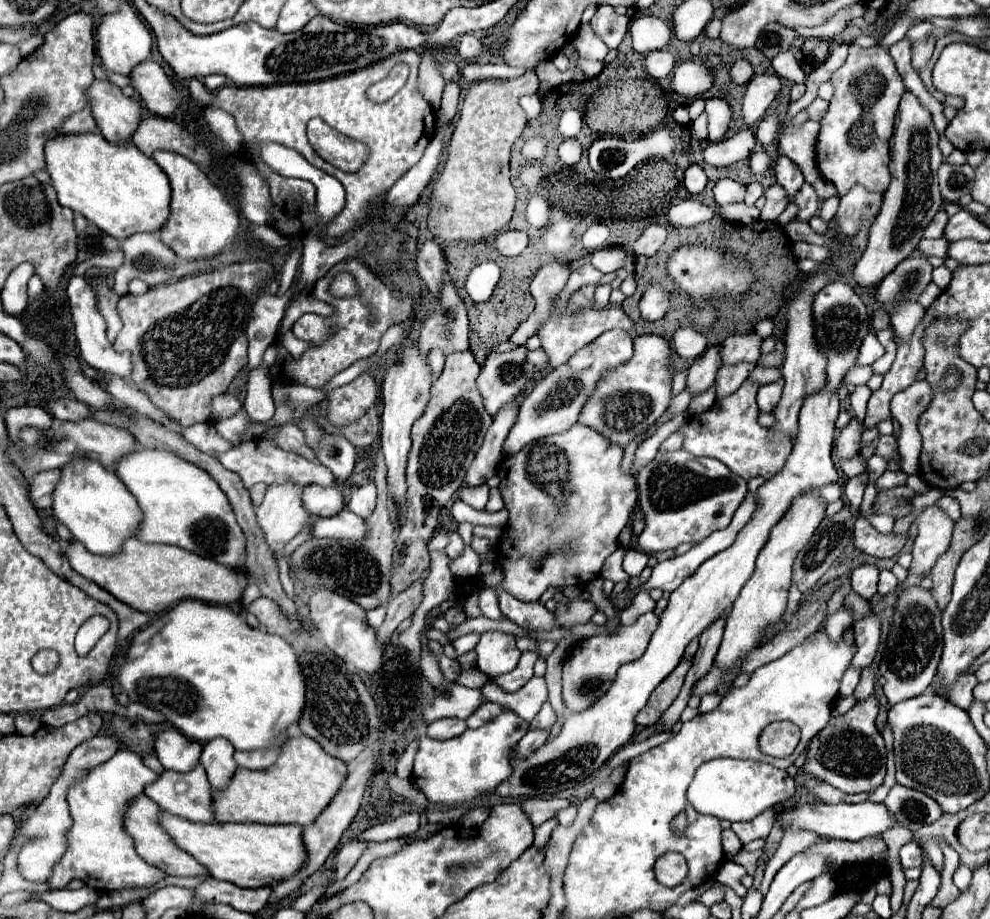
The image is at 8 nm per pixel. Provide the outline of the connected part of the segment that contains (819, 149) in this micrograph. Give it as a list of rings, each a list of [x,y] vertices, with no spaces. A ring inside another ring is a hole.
[[[852,43],[846,63],[832,73],[830,83],[834,95],[828,113],[820,121],[816,143],[816,161],[822,177],[836,185],[838,195],[844,195],[854,185],[862,185],[868,191],[886,191],[890,185],[888,139],[898,103],[906,91],[888,49],[880,45],[864,49]]]

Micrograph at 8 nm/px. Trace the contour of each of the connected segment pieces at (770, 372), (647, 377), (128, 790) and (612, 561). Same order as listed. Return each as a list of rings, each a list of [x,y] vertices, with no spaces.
[[[756,367],[756,369],[750,373],[750,379],[758,381],[760,385],[778,381],[778,377],[782,377],[782,375],[780,375],[780,369],[760,369],[760,367]]]
[[[640,335],[634,339],[634,357],[622,367],[608,371],[602,379],[602,399],[600,383],[594,395],[588,399],[580,413],[580,423],[596,429],[606,439],[618,445],[630,443],[636,435],[642,435],[670,405],[672,397],[672,375],[670,365],[670,345],[658,335]]]
[[[118,751],[106,763],[92,767],[82,779],[68,787],[68,805],[72,827],[66,833],[68,849],[54,865],[52,877],[46,881],[50,889],[64,889],[72,879],[82,879],[98,891],[116,891],[124,887],[148,887],[166,875],[158,867],[148,865],[132,847],[132,837],[122,829],[122,815],[130,799],[140,795],[144,787],[156,781],[156,773],[142,765],[134,751]]]
[[[618,547],[618,551],[614,551],[614,553],[610,555],[610,559],[606,559],[606,563],[604,563],[602,571],[600,571],[602,579],[610,579],[610,581],[614,581],[614,583],[630,581],[630,577],[628,577],[628,575],[624,573],[624,569],[622,569],[622,557],[624,557],[624,553],[626,553],[626,549]]]

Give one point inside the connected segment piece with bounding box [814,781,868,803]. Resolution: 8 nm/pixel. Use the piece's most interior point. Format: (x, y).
(827, 793)

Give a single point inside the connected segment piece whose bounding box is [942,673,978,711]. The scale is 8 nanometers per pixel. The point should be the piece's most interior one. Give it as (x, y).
(961, 694)

